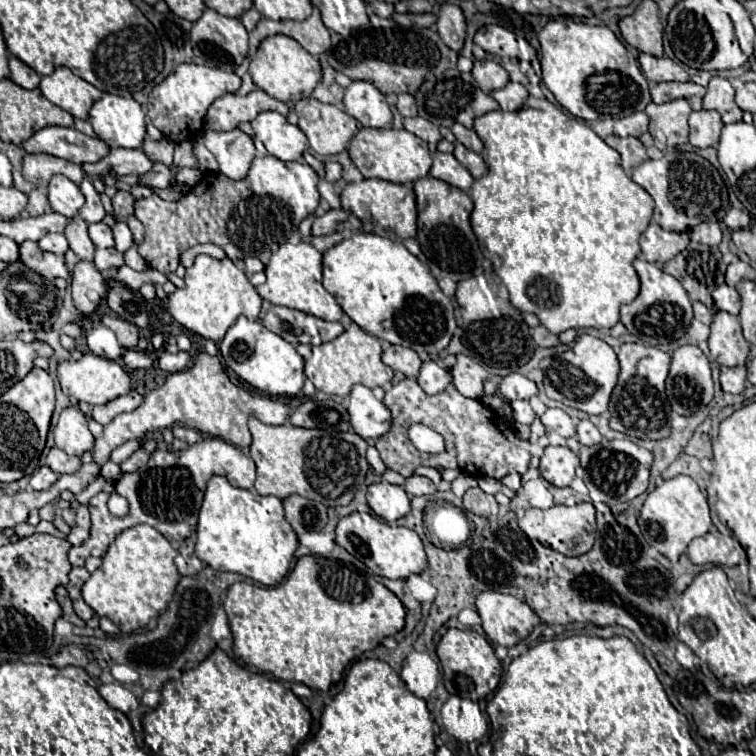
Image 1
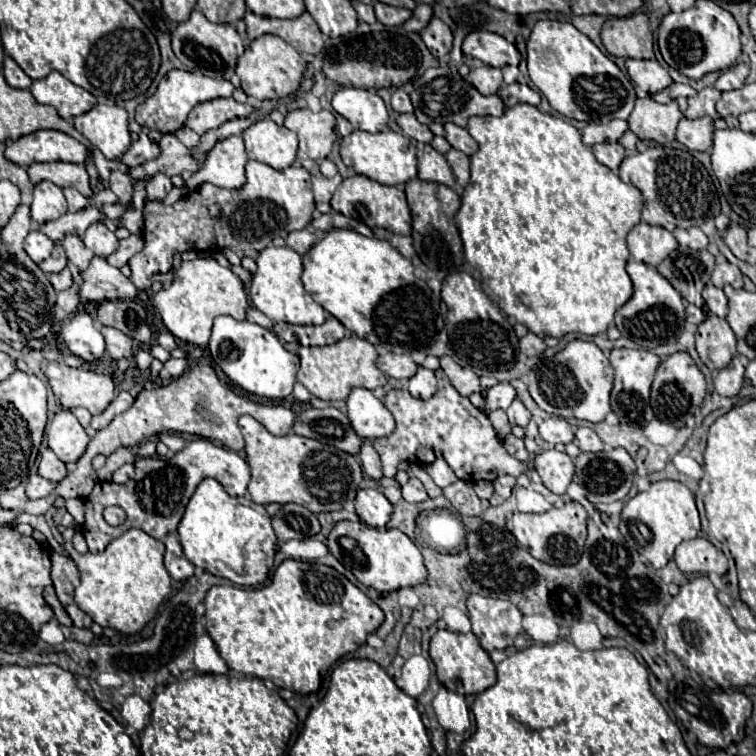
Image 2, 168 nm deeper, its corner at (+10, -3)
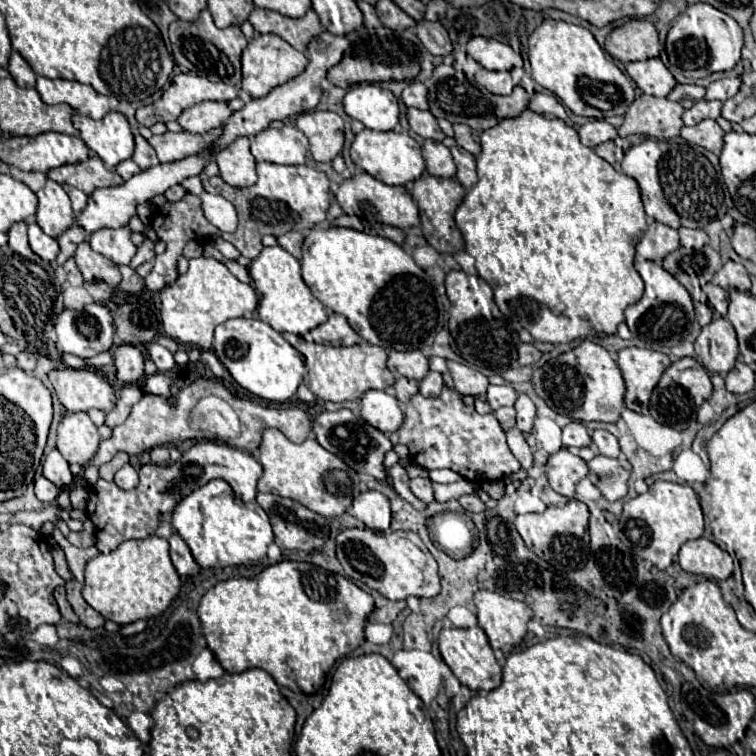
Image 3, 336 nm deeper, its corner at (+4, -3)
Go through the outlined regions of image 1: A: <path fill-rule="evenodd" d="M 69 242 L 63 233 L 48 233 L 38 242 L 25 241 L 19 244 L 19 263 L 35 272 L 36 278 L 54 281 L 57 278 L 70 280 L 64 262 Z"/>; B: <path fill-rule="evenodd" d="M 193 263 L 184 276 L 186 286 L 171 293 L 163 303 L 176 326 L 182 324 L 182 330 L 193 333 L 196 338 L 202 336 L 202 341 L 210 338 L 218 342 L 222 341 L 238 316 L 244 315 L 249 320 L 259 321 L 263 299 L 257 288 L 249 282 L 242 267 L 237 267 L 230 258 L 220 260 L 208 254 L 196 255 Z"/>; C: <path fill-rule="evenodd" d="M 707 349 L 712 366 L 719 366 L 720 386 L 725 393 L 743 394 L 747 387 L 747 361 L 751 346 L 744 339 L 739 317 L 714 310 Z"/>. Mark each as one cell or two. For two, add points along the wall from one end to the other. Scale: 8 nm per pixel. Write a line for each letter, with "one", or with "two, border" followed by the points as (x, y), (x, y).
A: two, border (37, 242), (37, 245), (42, 249), (62, 257)
B: one
C: two, border (719, 366), (739, 365), (746, 367)

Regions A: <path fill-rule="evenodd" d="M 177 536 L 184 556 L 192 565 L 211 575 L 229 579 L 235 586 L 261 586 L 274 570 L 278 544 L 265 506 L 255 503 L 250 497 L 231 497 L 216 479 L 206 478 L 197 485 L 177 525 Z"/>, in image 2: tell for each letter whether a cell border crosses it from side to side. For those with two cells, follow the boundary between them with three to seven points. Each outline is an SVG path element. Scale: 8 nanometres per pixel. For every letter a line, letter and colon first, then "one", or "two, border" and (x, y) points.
A: one

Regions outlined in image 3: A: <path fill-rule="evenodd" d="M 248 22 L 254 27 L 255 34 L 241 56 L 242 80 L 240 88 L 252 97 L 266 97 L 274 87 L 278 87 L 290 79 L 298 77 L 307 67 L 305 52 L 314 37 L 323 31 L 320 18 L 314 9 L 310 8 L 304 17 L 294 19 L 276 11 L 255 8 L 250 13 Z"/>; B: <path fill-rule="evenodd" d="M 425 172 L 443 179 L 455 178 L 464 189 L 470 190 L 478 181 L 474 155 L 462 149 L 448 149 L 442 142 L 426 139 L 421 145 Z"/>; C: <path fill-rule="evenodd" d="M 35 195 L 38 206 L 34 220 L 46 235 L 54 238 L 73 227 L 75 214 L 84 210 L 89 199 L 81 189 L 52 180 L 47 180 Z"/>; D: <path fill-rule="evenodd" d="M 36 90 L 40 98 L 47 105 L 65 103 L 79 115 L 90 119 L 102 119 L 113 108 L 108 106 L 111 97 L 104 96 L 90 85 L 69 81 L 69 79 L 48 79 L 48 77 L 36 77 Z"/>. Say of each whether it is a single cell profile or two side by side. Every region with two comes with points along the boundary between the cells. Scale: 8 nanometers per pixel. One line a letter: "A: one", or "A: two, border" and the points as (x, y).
A: two, border (256, 33), (277, 34), (297, 50), (304, 52)
B: two, border (449, 149), (456, 168), (455, 177)
C: two, border (63, 185), (62, 188), (69, 198), (74, 214)
D: one

